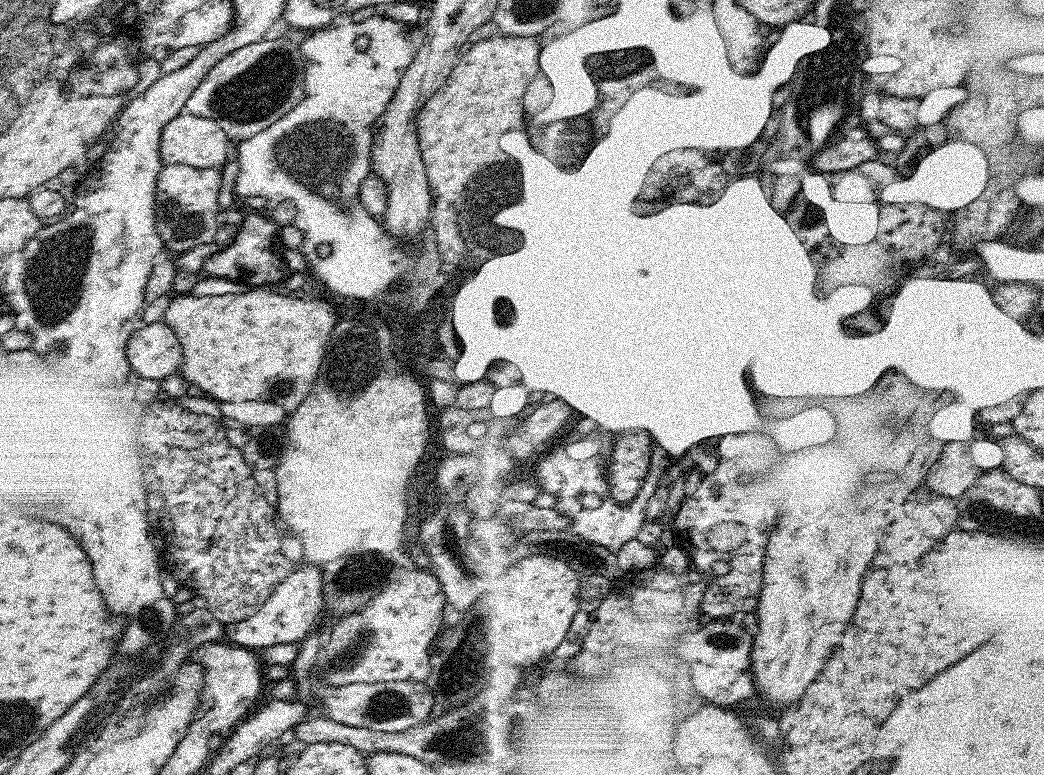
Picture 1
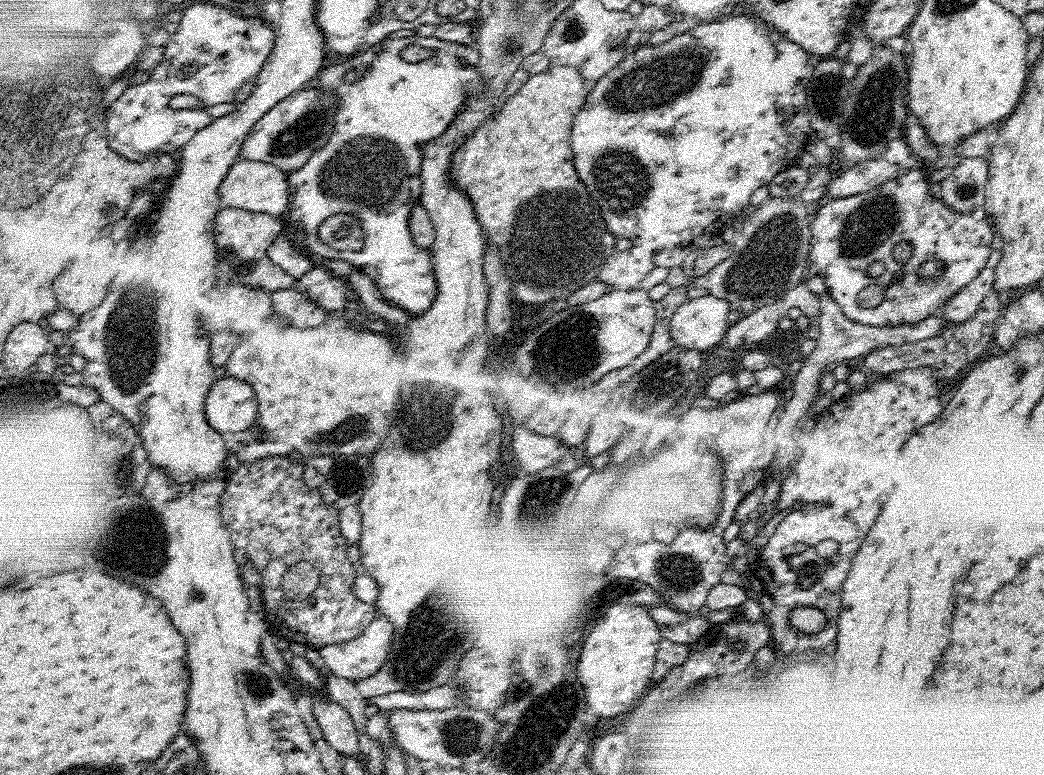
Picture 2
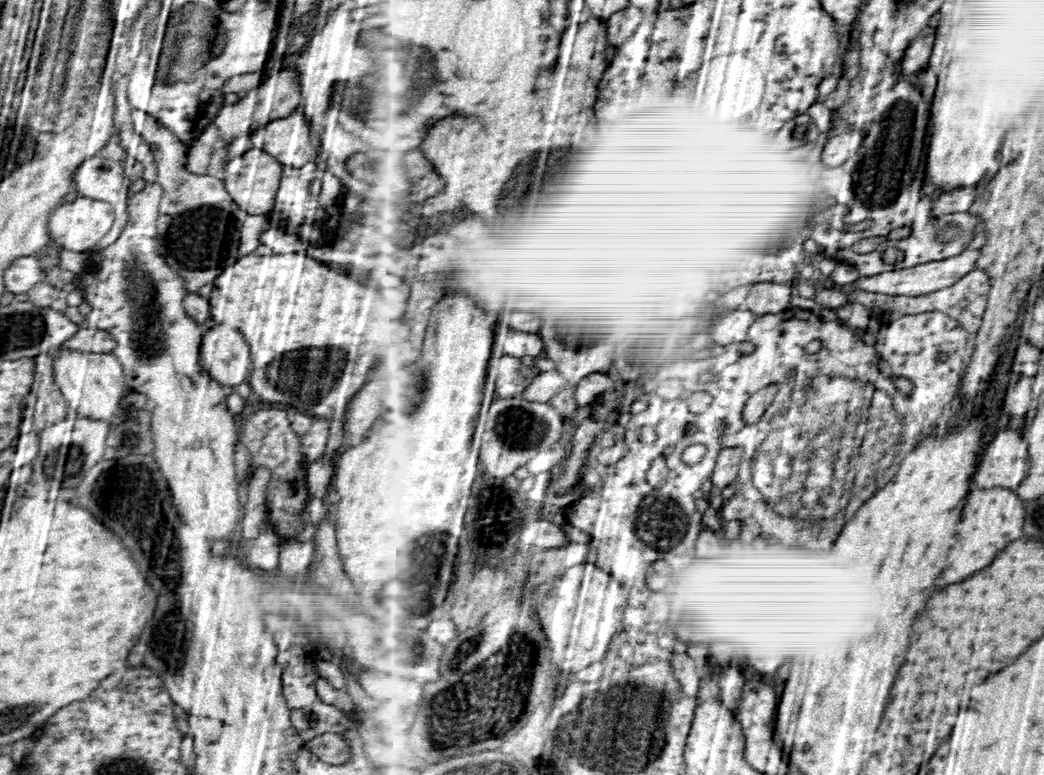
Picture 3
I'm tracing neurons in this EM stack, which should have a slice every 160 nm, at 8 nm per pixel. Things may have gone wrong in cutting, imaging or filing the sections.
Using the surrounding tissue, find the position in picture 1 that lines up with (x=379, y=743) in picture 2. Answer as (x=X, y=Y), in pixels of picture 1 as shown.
(x=278, y=707)

